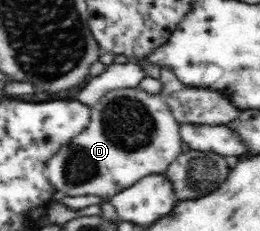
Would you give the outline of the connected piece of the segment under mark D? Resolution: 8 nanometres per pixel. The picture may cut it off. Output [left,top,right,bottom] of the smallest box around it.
[44,87,185,199]

